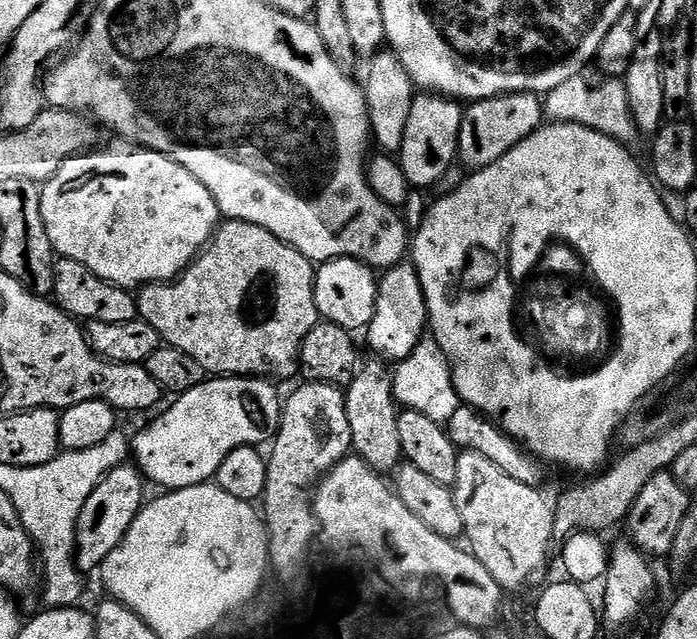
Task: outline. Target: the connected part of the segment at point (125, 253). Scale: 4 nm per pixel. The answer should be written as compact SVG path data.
M131 142L123 146L125 148L97 147L62 162L54 175L43 181L42 222L57 257L82 262L86 270L114 286L139 290L145 284L175 280L185 272L212 241L222 217L210 190L206 190L190 170L148 148Z

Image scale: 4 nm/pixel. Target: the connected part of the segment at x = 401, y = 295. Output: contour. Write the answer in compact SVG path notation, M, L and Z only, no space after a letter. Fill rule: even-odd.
M401 262L387 269L379 277L376 289L378 298L374 306L374 318L366 329L368 344L376 351L373 353L379 359L385 362L399 362L409 356L414 346L418 346L428 328L428 307L415 264Z

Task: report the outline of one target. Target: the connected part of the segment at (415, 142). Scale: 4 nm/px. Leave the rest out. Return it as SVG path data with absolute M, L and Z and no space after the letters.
M417 94L410 106L410 119L398 153L398 163L409 185L416 190L431 189L458 160L464 108L439 94Z

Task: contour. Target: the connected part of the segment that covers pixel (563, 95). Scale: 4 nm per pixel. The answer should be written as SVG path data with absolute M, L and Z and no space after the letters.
M583 75L570 78L570 82L562 82L562 86L554 86L543 97L544 115L549 121L558 124L581 124L587 128L598 130L620 144L632 146L638 139L634 114L630 114L630 98L626 94L623 79L606 78L602 86L590 86Z

